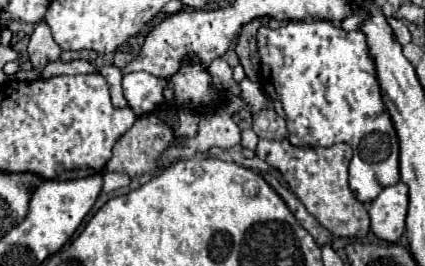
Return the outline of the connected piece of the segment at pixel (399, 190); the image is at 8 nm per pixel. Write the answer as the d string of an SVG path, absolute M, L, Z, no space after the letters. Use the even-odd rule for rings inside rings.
M395 183L385 187L369 207L371 231L389 243L395 243L405 233L407 217L407 185Z

